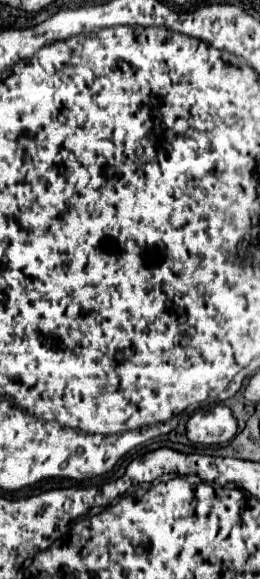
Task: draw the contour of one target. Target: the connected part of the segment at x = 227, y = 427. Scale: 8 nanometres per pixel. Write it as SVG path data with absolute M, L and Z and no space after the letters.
M214 406L206 412L196 412L186 424L186 436L196 444L222 444L236 436L238 422L228 406Z

